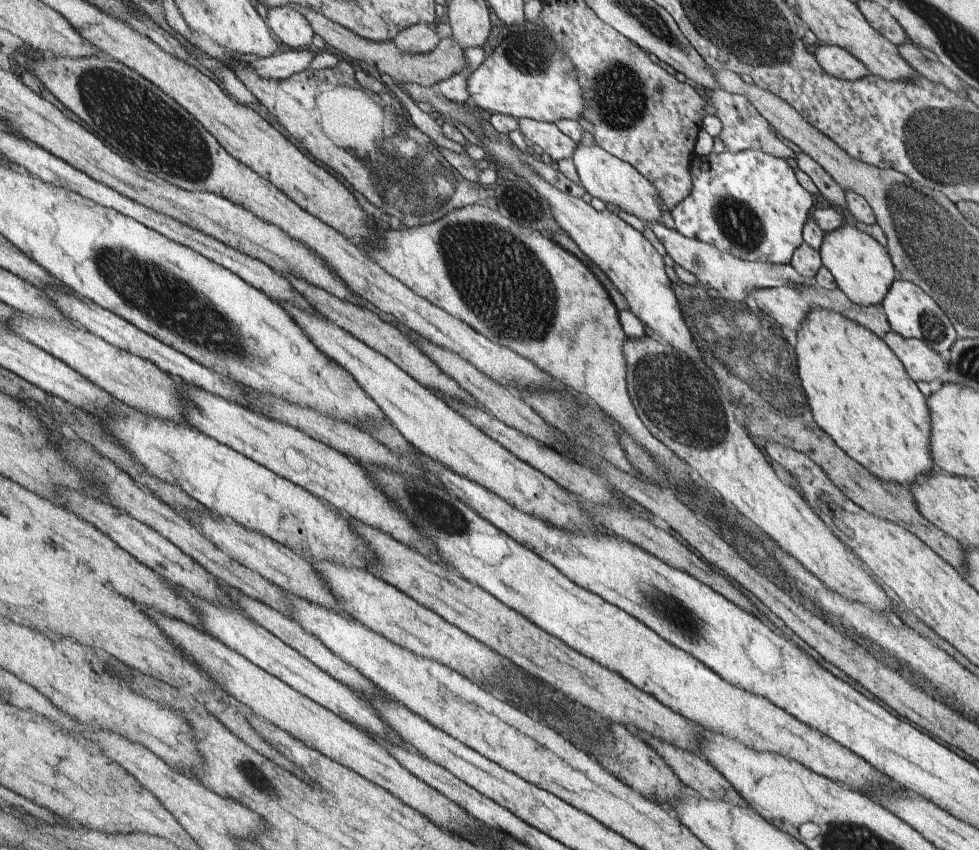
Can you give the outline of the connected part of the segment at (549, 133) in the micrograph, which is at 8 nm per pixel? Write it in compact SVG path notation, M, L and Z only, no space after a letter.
M521 118L518 122L521 134L524 134L536 146L540 146L556 163L560 159L571 157L577 149L577 143L560 132L554 123L527 118Z

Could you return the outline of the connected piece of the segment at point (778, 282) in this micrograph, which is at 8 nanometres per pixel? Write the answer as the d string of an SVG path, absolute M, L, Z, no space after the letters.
M662 222L646 223L646 225L652 228L675 264L692 272L702 287L718 290L720 298L729 300L729 302L744 302L753 288L788 287L796 290L801 285L816 284L815 278L803 277L791 263L779 265L762 261L745 261L730 253L723 253L720 249L700 242L698 239L686 238L682 236L682 233L666 227Z

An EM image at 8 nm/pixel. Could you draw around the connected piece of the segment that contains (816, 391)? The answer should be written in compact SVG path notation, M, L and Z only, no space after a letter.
M814 306L806 313L804 320L800 323L800 328L797 330L795 352L799 368L799 377L802 381L802 386L807 395L807 401L811 406L811 413L813 414L816 424L818 424L824 432L827 432L832 437L832 440L834 440L850 458L853 458L857 463L864 466L864 468L873 472L878 478L906 486L909 486L912 481L915 481L926 471L933 471L934 468L936 468L931 457L931 452L929 451L930 417L927 407L927 398L918 389L916 385L917 382L912 380L910 375L907 374L905 366L900 362L900 359L894 352L892 352L892 349L884 342L884 339L881 339L871 330L846 318L839 312Z

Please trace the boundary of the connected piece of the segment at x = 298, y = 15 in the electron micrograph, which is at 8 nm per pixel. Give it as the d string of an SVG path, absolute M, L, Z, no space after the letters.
M294 5L268 9L268 24L271 24L272 32L292 49L308 49L312 42L312 25Z

